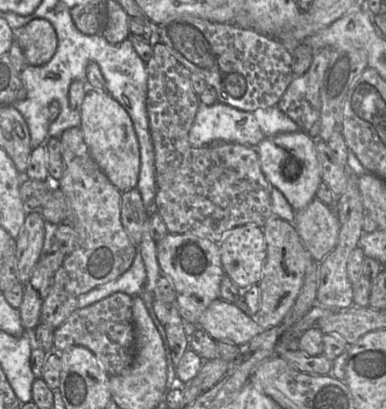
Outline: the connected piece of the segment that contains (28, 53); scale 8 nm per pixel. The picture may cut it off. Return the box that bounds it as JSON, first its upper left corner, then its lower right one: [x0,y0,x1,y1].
[16,19,57,65]

